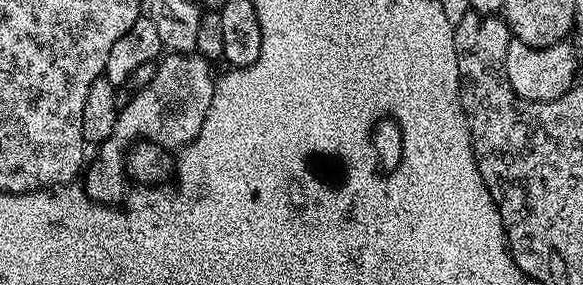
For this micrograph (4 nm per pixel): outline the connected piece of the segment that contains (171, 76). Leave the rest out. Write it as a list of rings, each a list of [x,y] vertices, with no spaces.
[[[168,52],[154,66],[151,82],[140,93],[133,94],[127,106],[124,104],[120,108],[113,135],[98,146],[99,158],[92,163],[91,170],[89,165],[87,178],[85,173],[84,181],[81,181],[83,192],[92,201],[115,207],[124,200],[125,154],[136,143],[149,141],[164,151],[178,151],[195,140],[201,131],[201,123],[205,123],[209,103],[213,103],[216,82],[216,78],[211,77],[210,63],[195,56]]]

